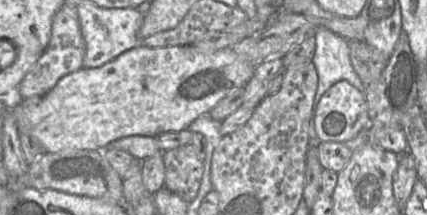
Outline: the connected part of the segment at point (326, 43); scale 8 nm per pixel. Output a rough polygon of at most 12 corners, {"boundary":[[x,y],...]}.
{"boundary":[[317,27],[312,63],[318,84],[308,136],[323,94],[342,80],[365,86],[352,67],[347,39]]}

